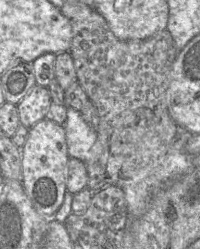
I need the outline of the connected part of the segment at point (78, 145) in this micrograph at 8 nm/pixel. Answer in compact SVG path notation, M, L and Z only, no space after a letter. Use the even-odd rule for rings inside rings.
M67 108L65 128L69 157L83 162L92 158L92 148L97 141L97 132L82 118L80 111Z

